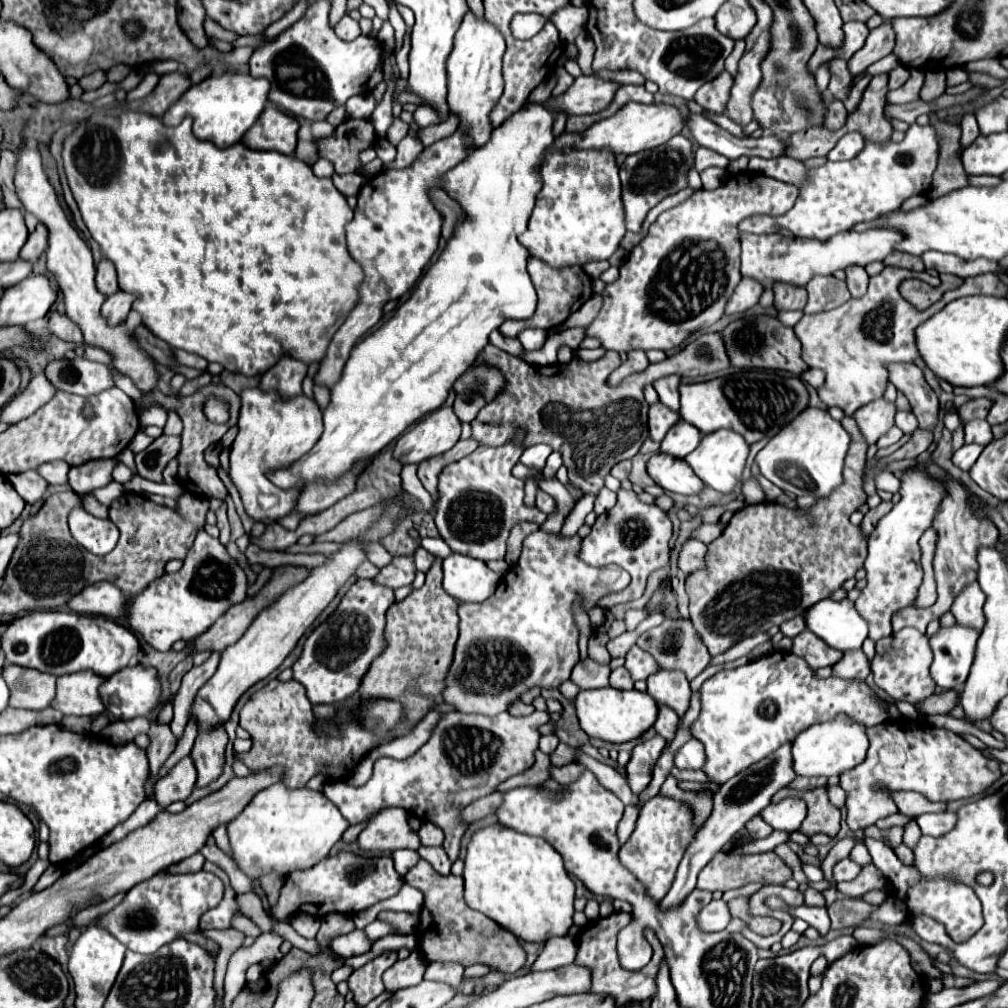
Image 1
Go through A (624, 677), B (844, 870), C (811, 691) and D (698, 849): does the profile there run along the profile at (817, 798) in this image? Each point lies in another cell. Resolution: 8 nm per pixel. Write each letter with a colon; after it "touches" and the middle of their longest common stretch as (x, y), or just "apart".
A: apart
B: apart
C: apart
D: touches (776, 792)

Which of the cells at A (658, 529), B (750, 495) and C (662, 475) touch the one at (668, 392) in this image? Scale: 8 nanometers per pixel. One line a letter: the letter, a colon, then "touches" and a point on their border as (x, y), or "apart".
A: apart
B: apart
C: apart

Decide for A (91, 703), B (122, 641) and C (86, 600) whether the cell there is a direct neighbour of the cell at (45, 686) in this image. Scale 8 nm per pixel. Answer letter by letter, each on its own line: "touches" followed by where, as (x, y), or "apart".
A: touches (55, 691)
B: touches (29, 668)
C: apart

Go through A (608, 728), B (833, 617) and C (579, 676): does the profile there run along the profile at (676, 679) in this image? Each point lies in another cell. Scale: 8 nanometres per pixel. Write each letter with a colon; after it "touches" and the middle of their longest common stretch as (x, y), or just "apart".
A: touches (652, 698)
B: apart
C: apart

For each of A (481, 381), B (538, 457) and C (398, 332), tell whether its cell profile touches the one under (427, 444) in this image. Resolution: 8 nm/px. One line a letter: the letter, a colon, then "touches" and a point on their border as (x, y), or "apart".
A: touches (456, 415)
B: apart
C: touches (417, 421)

